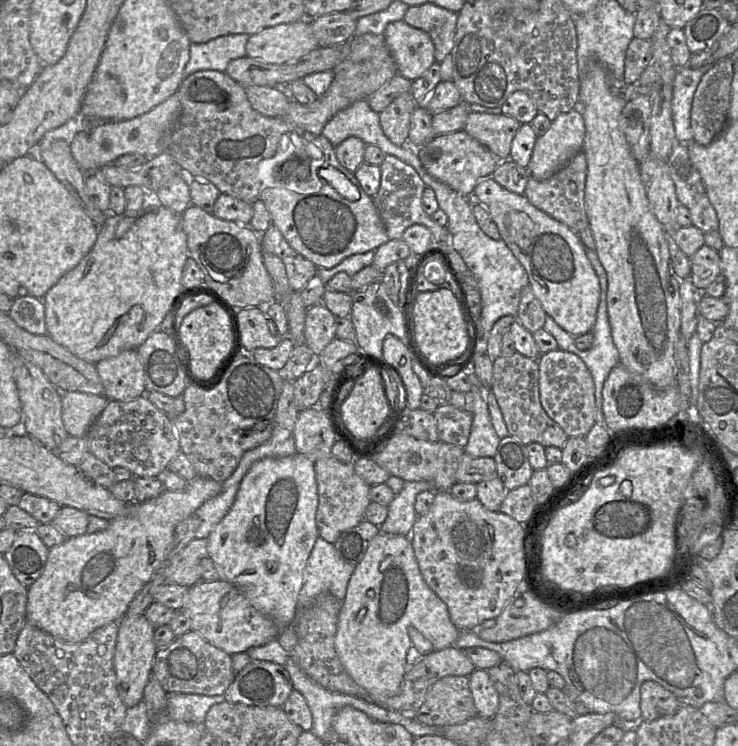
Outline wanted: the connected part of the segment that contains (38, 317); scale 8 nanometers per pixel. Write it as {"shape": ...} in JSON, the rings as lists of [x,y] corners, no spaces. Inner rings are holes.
{"shape":[[[22,296],[14,299],[7,313],[17,326],[35,335],[46,335],[45,305],[42,298]]]}

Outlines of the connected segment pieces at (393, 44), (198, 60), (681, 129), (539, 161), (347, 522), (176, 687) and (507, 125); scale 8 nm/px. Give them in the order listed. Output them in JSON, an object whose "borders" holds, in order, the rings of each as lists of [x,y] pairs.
{"borders":[[[[404,20],[389,23],[382,36],[398,74],[410,81],[420,78],[436,62],[429,35]]],[[[230,34],[206,43],[191,43],[189,61],[183,71],[182,80],[202,70],[225,72],[231,60],[246,56],[249,37],[247,34]]],[[[707,65],[697,69],[684,66],[676,71],[673,82],[671,113],[677,142],[691,143],[693,141],[693,133],[690,127],[693,96],[702,76],[711,66]]],[[[575,108],[559,114],[548,130],[537,137],[527,166],[530,177],[546,180],[582,149],[585,137],[582,112]]],[[[331,455],[317,460],[314,465],[319,496],[316,512],[318,535],[334,544],[344,531],[364,520],[365,510],[371,503],[371,486],[355,473],[353,462],[343,463]]],[[[193,630],[175,638],[168,647],[156,651],[152,674],[166,693],[206,696],[224,696],[235,678],[232,655],[213,646]]],[[[472,111],[468,113],[463,131],[504,161],[509,159],[511,143],[520,126],[511,116]]]]}

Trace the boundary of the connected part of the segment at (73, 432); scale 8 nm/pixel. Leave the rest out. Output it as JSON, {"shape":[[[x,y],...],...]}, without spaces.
{"shape":[[[62,392],[62,420],[69,436],[86,436],[93,422],[108,405],[106,396]]]}

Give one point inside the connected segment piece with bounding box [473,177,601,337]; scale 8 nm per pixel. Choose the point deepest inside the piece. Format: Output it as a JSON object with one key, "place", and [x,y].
{"place":[562,278]}

